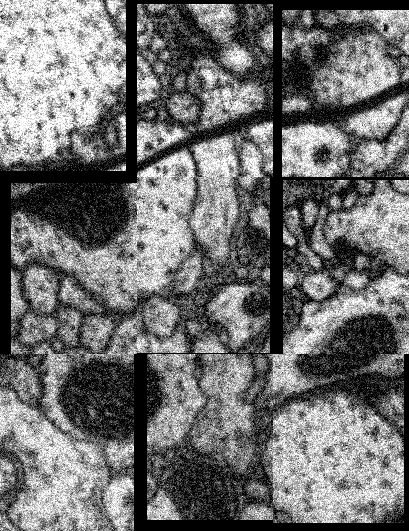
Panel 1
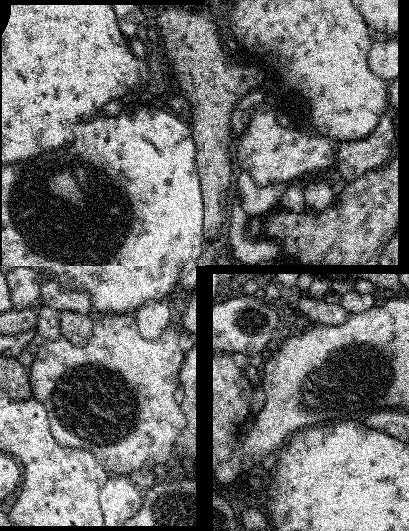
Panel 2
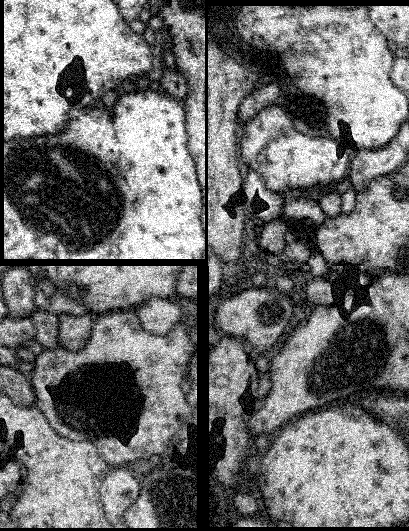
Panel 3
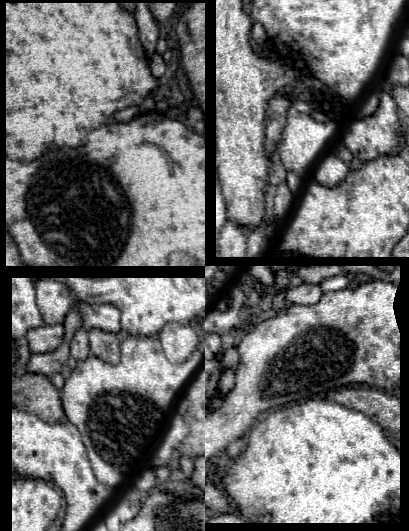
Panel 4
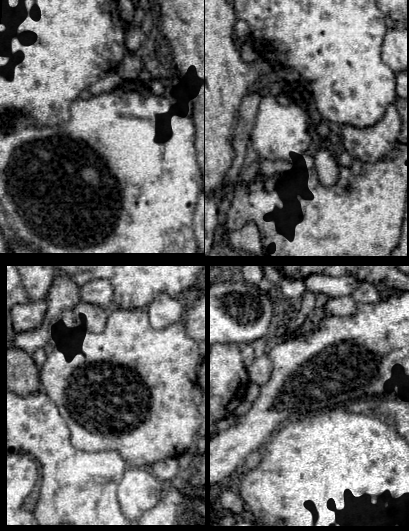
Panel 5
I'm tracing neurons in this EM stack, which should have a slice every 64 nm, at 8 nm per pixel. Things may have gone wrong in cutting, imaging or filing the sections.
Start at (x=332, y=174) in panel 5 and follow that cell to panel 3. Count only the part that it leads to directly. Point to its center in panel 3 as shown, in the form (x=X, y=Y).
(x=330, y=200)

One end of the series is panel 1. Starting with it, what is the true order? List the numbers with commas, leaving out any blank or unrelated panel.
1, 3, 2, 4, 5

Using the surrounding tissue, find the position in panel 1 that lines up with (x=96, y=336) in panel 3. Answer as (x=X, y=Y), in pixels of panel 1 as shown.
(x=116, y=338)

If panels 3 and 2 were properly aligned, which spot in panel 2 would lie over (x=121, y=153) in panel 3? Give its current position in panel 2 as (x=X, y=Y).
(x=128, y=166)

